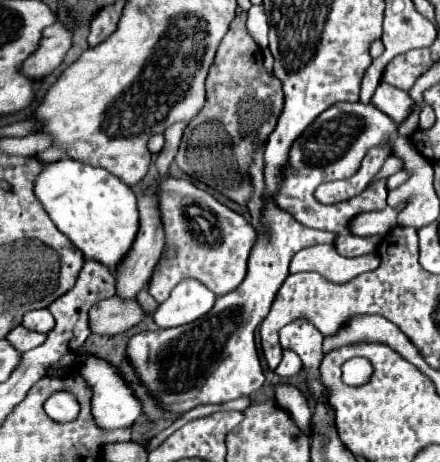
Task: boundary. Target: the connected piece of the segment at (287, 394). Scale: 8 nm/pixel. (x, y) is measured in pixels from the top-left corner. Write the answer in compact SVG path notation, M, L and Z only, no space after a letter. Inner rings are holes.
M279 384L275 392L277 392L279 406L291 414L291 418L295 420L295 424L307 436L311 436L311 410L309 410L307 398L297 388L293 388L289 384Z

